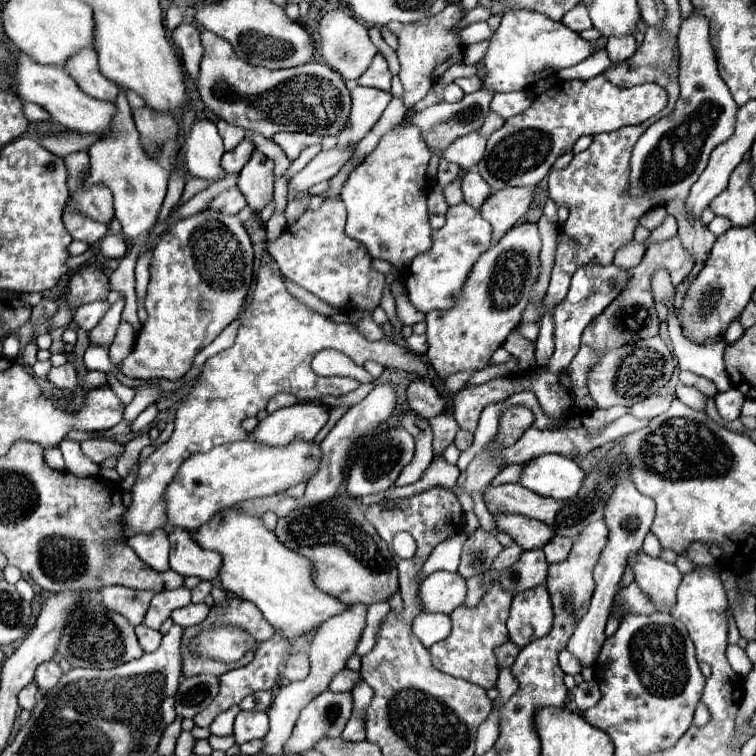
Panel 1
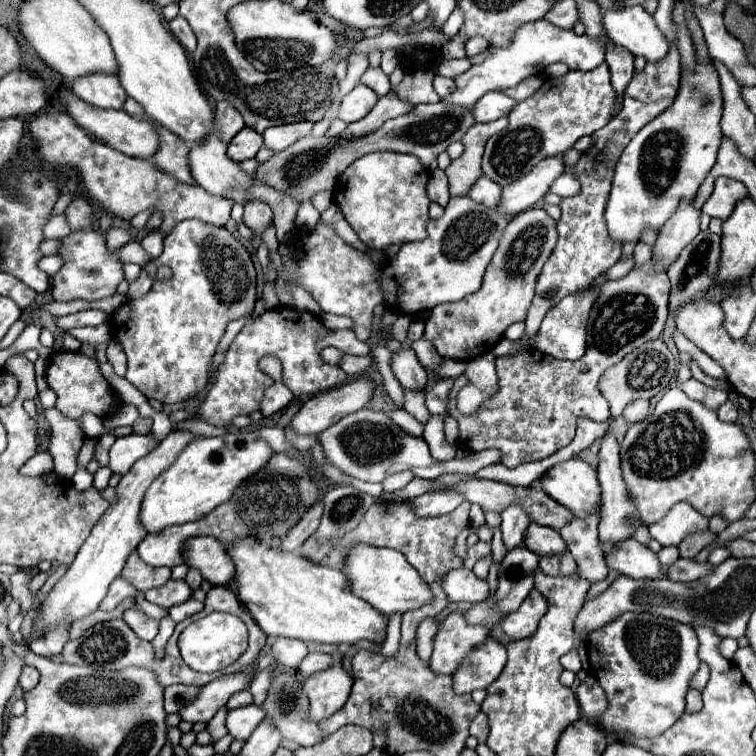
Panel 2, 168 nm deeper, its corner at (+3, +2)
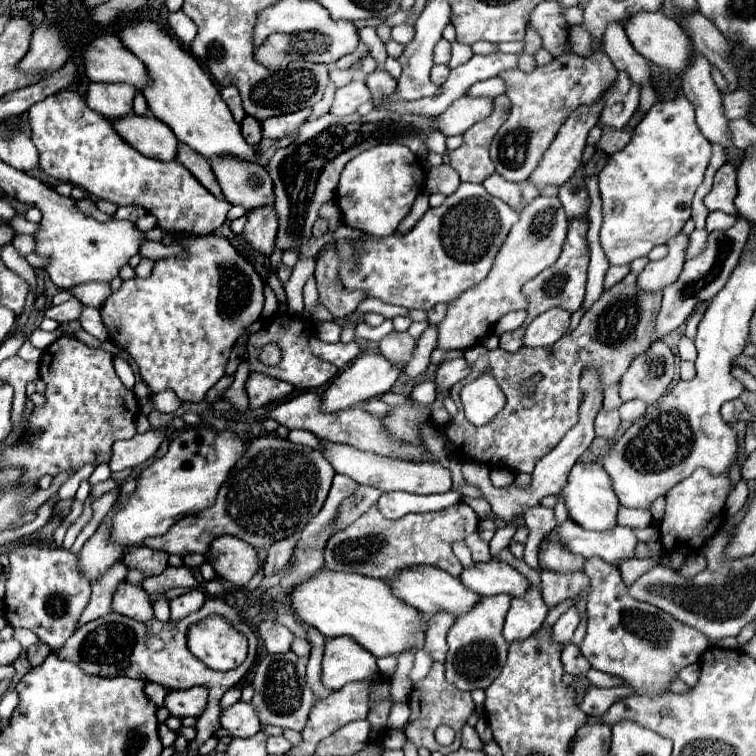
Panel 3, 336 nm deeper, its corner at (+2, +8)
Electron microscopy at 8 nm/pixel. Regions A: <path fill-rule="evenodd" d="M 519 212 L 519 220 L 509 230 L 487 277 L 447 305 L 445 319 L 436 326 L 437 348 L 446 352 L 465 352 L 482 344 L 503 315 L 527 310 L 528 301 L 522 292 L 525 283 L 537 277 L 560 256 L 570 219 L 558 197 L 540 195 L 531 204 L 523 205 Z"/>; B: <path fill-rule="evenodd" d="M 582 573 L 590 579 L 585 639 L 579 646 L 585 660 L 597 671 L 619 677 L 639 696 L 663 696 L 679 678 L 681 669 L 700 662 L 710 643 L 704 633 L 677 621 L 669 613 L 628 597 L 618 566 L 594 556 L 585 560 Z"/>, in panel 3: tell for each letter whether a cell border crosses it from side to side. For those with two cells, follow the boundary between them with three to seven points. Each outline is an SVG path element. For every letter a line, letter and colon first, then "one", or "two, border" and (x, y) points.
A: one
B: one

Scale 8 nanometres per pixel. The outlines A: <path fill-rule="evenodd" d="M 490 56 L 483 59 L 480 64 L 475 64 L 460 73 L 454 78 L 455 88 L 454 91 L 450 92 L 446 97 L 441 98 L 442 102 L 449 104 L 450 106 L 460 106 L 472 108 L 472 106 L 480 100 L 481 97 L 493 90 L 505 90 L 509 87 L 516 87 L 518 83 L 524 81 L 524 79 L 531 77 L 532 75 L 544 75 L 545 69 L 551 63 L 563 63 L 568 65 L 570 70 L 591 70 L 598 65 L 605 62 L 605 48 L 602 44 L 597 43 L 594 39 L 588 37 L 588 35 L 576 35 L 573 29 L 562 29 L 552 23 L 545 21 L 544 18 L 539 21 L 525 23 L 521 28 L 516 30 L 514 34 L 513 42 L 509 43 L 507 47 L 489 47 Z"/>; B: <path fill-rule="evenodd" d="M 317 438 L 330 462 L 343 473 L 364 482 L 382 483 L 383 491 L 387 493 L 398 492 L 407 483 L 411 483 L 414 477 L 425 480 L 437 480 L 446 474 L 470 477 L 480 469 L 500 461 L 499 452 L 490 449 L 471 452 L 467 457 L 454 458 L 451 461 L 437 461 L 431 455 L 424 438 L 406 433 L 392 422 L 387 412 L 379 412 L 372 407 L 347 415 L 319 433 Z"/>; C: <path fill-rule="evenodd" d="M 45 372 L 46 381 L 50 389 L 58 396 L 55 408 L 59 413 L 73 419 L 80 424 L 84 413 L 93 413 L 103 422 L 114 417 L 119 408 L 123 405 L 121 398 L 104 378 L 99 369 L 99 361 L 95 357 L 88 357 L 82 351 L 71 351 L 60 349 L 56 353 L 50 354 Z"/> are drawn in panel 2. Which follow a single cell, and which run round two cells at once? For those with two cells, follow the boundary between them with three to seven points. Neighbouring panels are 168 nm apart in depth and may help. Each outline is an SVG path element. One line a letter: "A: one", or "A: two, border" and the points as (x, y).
A: one
B: two, border (415, 476), (409, 470), (398, 471), (386, 476), (380, 482)
C: one

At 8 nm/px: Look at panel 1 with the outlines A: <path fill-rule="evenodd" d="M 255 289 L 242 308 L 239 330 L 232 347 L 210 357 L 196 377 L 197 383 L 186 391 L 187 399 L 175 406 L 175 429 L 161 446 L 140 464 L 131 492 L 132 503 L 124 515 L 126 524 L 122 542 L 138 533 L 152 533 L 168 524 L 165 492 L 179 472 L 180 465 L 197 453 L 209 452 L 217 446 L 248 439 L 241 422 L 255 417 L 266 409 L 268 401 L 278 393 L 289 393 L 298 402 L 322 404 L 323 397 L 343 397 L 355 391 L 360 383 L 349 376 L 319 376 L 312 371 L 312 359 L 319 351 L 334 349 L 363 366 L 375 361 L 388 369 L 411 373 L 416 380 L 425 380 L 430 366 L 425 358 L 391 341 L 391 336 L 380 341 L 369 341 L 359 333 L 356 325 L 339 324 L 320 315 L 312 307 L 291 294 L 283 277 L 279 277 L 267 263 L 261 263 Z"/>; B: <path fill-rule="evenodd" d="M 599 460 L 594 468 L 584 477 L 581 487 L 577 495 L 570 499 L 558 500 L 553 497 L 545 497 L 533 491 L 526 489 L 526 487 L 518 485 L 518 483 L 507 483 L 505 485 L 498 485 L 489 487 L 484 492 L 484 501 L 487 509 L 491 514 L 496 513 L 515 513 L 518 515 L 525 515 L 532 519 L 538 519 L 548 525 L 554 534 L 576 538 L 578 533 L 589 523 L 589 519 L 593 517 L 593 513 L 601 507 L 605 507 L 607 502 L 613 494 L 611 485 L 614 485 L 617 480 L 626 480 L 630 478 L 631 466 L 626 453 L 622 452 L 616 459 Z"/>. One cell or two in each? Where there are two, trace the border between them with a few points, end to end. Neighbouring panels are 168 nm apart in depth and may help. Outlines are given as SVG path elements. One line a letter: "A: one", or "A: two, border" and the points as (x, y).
A: one
B: one

